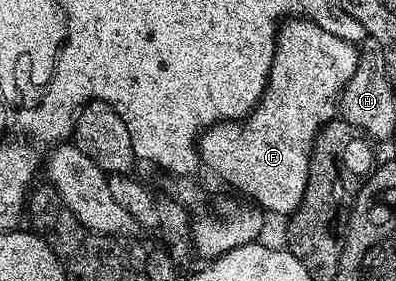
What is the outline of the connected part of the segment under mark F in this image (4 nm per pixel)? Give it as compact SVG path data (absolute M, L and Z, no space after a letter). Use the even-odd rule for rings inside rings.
M306 16L295 17L288 17L279 27L275 40L275 59L259 103L242 121L216 122L207 127L197 143L202 165L208 166L221 181L228 182L233 189L240 190L244 199L250 200L268 215L290 216L303 203L315 138L319 135L320 128L336 117L339 95L359 66L360 51L356 43L346 42L325 32L324 28Z

